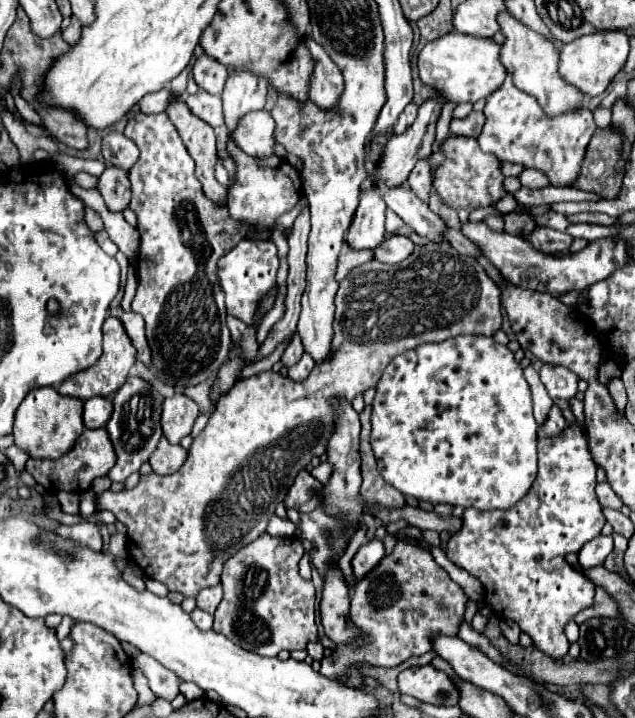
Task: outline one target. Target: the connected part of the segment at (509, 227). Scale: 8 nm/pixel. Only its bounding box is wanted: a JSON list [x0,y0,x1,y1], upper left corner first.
[503,213,535,237]

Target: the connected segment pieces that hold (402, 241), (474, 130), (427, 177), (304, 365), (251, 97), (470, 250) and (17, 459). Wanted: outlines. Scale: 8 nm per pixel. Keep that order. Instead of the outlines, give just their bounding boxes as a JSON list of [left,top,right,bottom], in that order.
[[375,235,413,265],[451,111,485,137],[407,159,431,203],[289,353,315,381],[223,69,267,131],[445,229,481,259],[5,445,29,475]]

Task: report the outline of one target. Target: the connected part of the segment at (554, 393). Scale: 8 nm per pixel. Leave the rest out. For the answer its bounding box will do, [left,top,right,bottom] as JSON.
[539,365,579,399]

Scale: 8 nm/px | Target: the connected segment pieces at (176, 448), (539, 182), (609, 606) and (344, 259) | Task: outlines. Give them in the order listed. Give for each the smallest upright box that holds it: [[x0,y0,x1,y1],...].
[[149,437,187,475],[519,169,549,189],[575,589,619,623],[335,243,373,282]]

